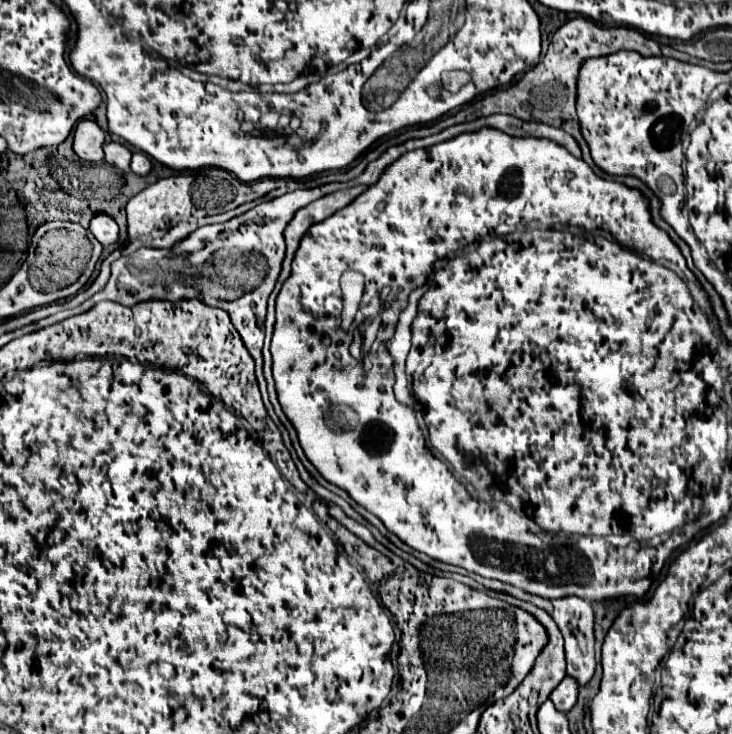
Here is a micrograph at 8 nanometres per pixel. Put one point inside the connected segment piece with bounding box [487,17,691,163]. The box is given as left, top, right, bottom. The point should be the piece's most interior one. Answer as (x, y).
(548, 93)

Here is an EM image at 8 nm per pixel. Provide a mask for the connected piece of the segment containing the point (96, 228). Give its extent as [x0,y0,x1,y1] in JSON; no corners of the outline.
[89,215,119,247]

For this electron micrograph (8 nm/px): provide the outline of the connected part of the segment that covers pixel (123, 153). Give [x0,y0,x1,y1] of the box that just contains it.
[105,141,131,169]

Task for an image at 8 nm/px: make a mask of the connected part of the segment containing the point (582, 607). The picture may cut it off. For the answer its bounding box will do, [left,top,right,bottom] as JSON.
[497,583,595,685]

